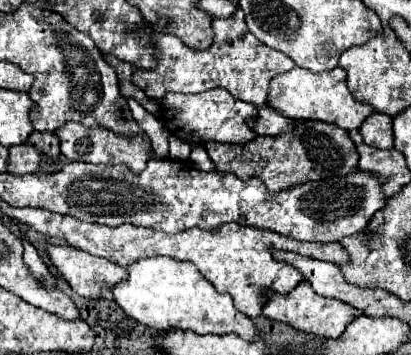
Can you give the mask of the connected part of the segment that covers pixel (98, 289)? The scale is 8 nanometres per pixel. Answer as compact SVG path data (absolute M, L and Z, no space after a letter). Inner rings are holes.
M48 244L46 252L58 274L72 286L76 294L84 298L102 298L110 284L126 278L126 270L122 266L72 246Z

